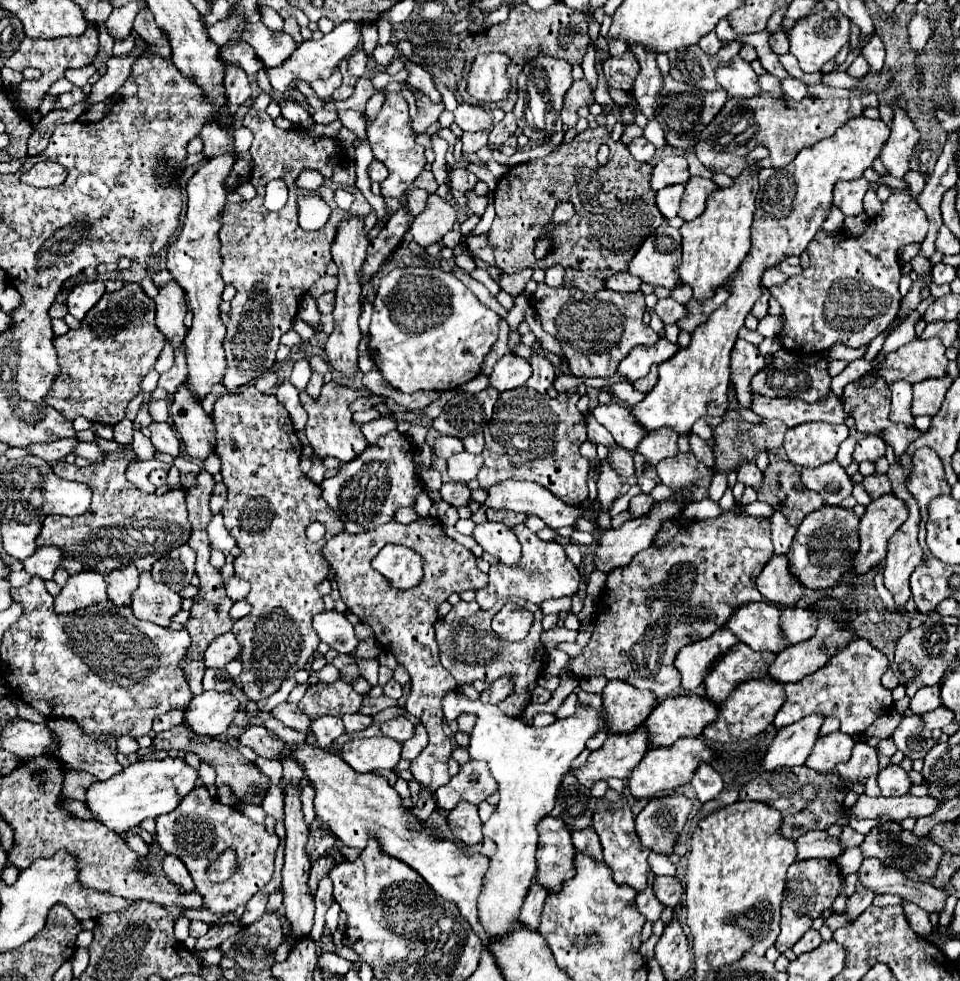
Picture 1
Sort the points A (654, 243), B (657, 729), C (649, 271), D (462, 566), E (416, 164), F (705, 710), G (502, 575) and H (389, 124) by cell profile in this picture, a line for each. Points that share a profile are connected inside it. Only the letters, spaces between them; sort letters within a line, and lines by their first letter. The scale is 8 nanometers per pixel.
A C
B F
D
E H
G

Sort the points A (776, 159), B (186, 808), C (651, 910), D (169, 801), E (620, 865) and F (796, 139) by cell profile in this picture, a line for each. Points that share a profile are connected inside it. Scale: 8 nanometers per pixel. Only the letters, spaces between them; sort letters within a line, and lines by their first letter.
A F
B
C
D
E

